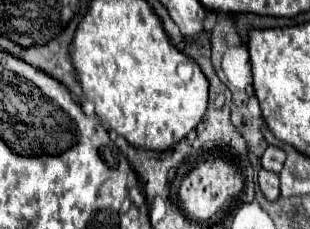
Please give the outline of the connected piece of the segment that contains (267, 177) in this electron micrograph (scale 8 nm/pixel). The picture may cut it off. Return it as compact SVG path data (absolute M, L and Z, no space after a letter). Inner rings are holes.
M260 170L258 172L258 182L260 182L260 190L264 192L264 196L268 200L276 200L280 198L280 178L276 172L270 172L270 170Z

